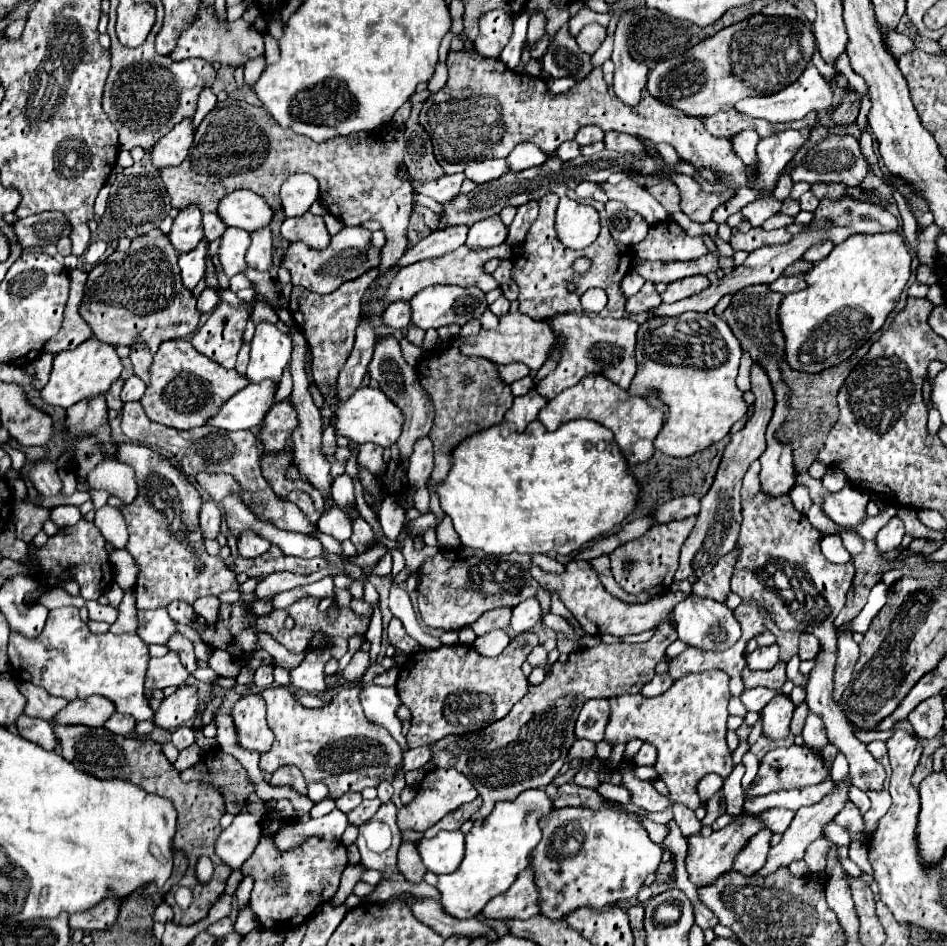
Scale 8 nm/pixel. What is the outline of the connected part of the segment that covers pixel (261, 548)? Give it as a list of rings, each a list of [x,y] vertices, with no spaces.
[[[244,530],[240,534],[240,540],[238,540],[238,552],[246,558],[256,558],[256,556],[268,552],[270,546],[272,546],[270,540],[262,538],[260,534],[256,534],[252,530]]]

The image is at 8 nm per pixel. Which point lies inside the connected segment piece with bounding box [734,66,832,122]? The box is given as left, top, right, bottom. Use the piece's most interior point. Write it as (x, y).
(810, 92)

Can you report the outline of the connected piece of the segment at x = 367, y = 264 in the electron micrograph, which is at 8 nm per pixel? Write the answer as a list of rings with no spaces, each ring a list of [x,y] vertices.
[[[344,226],[336,236],[330,238],[330,244],[324,250],[308,248],[302,242],[288,244],[282,256],[282,268],[292,276],[292,284],[298,284],[316,294],[330,294],[340,288],[344,282],[360,278],[364,272],[380,266],[380,250],[372,246],[372,232],[362,226]]]

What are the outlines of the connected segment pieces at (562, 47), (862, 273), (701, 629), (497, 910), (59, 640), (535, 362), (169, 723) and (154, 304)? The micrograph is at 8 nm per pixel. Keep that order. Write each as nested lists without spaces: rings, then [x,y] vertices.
[[[564,24],[550,40],[550,48],[542,58],[542,70],[552,78],[572,76],[576,82],[582,82],[592,72],[592,56],[582,52]]]
[[[898,232],[888,234],[856,234],[848,236],[842,244],[836,244],[834,250],[822,260],[816,262],[806,274],[806,288],[800,292],[792,292],[782,298],[778,308],[778,322],[786,340],[786,362],[792,370],[818,374],[826,370],[826,348],[834,344],[834,336],[842,336],[846,340],[846,348],[854,348],[854,352],[882,328],[888,314],[894,310],[906,282],[910,276],[910,254],[904,246],[904,240]]]
[[[690,594],[684,602],[676,604],[674,620],[678,622],[678,638],[686,642],[688,646],[706,648],[706,650],[722,650],[722,648],[734,646],[736,640],[740,638],[740,624],[734,620],[732,610],[728,610],[726,604],[722,602],[700,598],[696,594]]]
[[[530,868],[518,874],[516,882],[506,894],[496,896],[482,910],[482,916],[488,920],[528,920],[536,914],[538,890],[534,888],[534,876],[530,876]]]
[[[76,606],[50,610],[46,626],[36,638],[26,638],[20,632],[10,632],[10,640],[8,640],[8,664],[16,680],[26,680],[36,686],[42,686],[52,696],[62,696],[68,702],[98,694],[108,698],[116,706],[116,712],[130,714],[136,720],[152,720],[152,708],[144,696],[144,674],[148,660],[150,660],[148,646],[144,644],[144,640],[140,640],[138,634],[118,634],[118,636],[112,632],[92,634],[88,626],[80,620]]]
[[[508,312],[500,316],[500,322],[494,330],[480,330],[476,336],[468,336],[460,344],[460,352],[464,356],[478,356],[486,358],[494,364],[510,364],[510,362],[522,362],[530,370],[540,370],[540,366],[546,362],[546,354],[554,344],[554,332],[548,322],[544,320],[532,320],[526,314],[520,312]]]
[[[186,684],[160,702],[160,706],[154,710],[154,724],[158,728],[178,728],[192,720],[196,710],[198,710],[196,688]]]
[[[152,230],[144,236],[132,240],[128,252],[114,252],[106,262],[98,264],[86,280],[86,298],[80,304],[82,318],[90,324],[94,336],[106,344],[132,344],[136,338],[146,342],[146,346],[156,352],[158,346],[166,340],[184,338],[192,334],[198,326],[200,312],[196,312],[196,298],[190,290],[182,288],[178,276],[178,252],[170,244],[168,236],[160,230]]]

